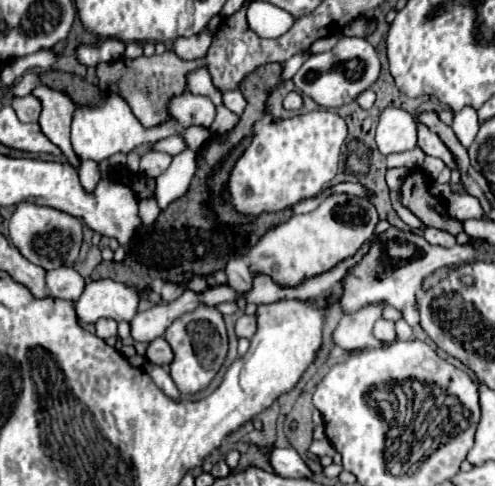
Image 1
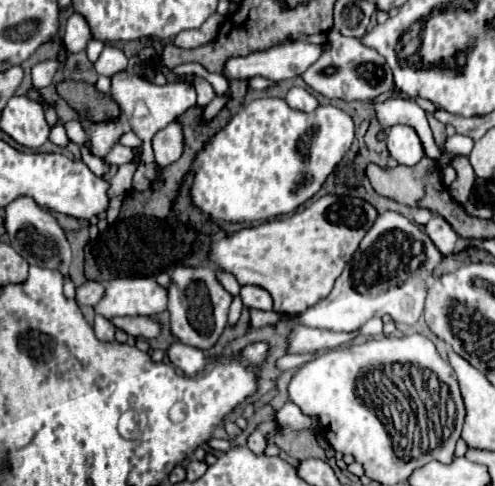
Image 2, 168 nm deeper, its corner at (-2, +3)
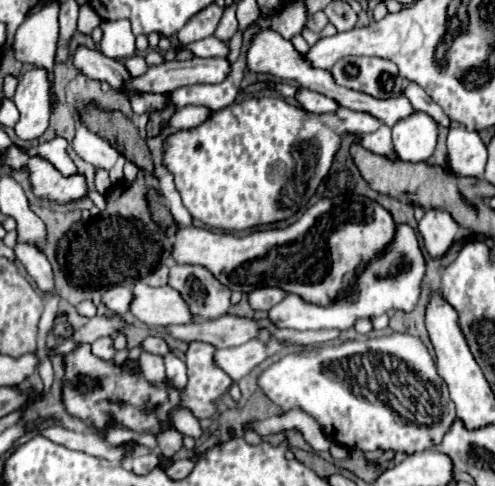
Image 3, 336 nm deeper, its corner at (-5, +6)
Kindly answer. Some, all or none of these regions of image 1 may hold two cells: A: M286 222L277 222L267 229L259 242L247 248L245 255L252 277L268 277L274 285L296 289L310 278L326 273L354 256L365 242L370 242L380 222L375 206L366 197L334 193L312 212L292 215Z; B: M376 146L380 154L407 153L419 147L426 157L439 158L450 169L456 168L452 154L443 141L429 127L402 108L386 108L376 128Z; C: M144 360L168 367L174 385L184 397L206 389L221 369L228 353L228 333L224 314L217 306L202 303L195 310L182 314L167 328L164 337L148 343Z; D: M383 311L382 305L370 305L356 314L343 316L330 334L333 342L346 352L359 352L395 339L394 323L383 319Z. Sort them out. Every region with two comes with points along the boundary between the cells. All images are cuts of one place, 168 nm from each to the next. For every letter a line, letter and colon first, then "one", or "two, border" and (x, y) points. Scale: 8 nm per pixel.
A: one
B: two, border (414, 115), (415, 131), (417, 146)
C: two, border (164, 337), (173, 351), (173, 361), (167, 366)
D: two, border (382, 317), (371, 328), (373, 335), (382, 343)

